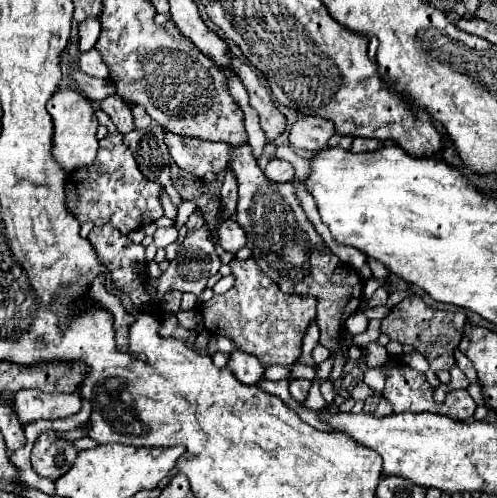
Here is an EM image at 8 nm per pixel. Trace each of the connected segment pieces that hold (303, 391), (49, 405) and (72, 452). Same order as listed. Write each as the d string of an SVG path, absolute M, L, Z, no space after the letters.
M291 379L289 381L289 391L291 391L293 399L299 403L303 403L307 399L309 387L311 387L311 381L305 381L305 379Z
M25 389L15 393L17 417L23 423L39 419L65 419L81 411L79 393L45 393L39 389Z
M45 431L37 437L31 451L31 465L37 475L57 481L69 471L73 459L77 459L79 449L73 443L63 441L55 431Z

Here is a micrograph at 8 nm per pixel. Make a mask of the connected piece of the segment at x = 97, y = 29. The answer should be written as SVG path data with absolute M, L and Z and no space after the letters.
M85 19L85 21L79 25L79 49L81 49L81 51L93 49L95 41L99 39L99 33L101 33L101 23L99 23L99 19Z

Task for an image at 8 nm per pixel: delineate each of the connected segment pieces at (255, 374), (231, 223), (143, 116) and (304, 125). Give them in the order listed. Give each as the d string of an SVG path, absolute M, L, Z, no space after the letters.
M243 351L231 353L229 369L245 385L257 385L265 373L265 367L261 365L261 361L249 353L243 353Z
M227 219L221 229L219 229L219 245L229 251L229 253L237 253L245 243L247 243L247 237L245 237L245 231L241 229L241 225L237 225L235 219Z
M133 105L131 113L133 113L133 117L135 117L135 127L145 129L145 127L151 123L151 117L147 115L147 111L145 111L141 105Z
M301 117L289 133L289 143L297 149L321 151L327 147L331 135L335 135L331 121L323 117Z

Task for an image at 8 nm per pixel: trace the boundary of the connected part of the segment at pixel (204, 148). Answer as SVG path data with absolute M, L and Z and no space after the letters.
M165 131L165 145L171 159L185 171L193 173L197 179L207 171L221 173L229 169L229 143L211 143L201 139L187 139Z

